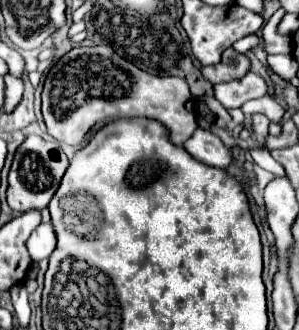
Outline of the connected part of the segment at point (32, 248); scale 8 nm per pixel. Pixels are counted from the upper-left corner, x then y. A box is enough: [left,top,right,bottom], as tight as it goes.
[27,223,55,261]

